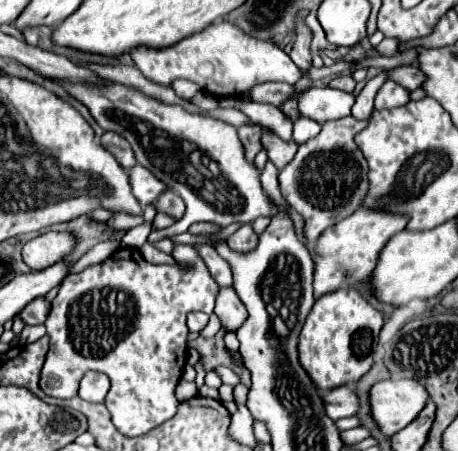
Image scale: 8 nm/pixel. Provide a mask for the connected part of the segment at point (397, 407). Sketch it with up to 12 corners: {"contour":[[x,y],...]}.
{"contour":[[412,379],[370,387],[370,417],[382,435],[404,429],[428,393]]}

